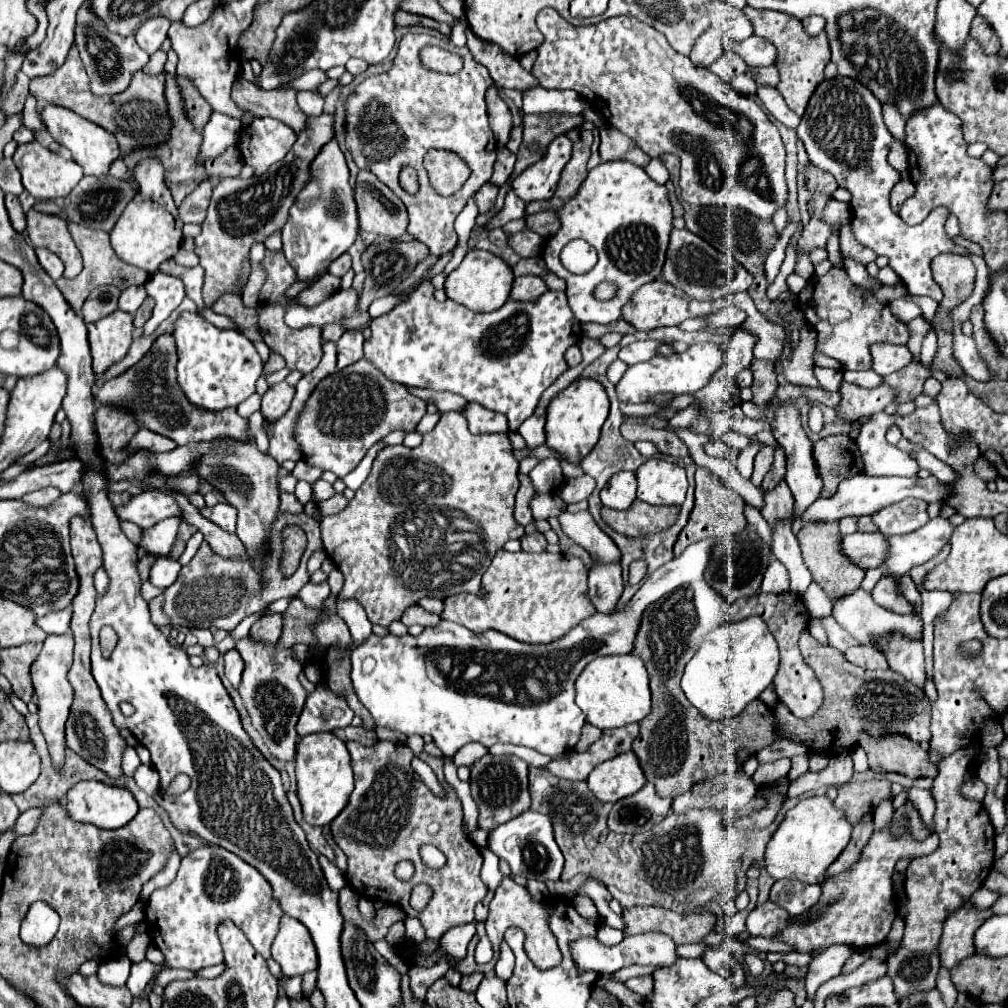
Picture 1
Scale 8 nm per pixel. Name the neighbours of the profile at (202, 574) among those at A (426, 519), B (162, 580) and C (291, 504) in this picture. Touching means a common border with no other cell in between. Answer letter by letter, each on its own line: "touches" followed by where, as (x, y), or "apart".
A: touches (320, 534)
B: touches (175, 579)
C: touches (290, 513)

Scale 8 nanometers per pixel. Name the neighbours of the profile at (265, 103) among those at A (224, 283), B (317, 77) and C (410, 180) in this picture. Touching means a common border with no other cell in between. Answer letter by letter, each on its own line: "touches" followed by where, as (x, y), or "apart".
A: touches (305, 126)
B: touches (287, 89)
C: apart

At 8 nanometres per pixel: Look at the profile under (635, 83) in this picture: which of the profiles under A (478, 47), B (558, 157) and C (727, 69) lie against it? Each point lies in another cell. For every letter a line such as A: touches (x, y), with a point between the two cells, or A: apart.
A: touches (535, 76)
B: apart
C: touches (717, 76)

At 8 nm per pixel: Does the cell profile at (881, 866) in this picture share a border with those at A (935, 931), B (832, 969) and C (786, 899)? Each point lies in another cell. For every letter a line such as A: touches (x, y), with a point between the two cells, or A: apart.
A: touches (930, 852)
B: touches (839, 943)
C: touches (781, 907)

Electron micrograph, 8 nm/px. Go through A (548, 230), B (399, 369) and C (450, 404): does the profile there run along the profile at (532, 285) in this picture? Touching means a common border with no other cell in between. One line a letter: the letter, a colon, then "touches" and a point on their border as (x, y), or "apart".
A: apart
B: touches (528, 300)
C: apart

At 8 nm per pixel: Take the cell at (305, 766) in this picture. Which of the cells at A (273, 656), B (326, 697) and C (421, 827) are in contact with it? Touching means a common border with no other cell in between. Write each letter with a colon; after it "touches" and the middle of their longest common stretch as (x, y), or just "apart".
A: touches (295, 749)
B: touches (315, 732)
C: touches (353, 780)

